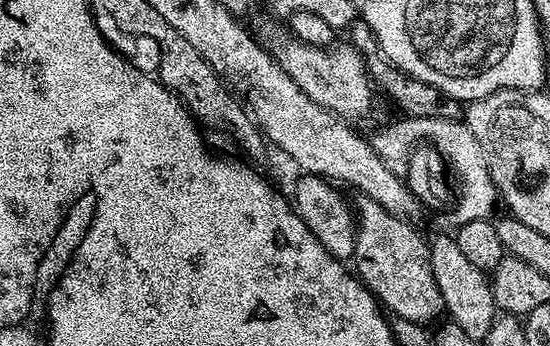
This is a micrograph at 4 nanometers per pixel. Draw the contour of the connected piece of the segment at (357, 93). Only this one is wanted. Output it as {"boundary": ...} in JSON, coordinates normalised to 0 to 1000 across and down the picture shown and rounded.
{"boundary":[[[487,55],[464,81],[465,101],[478,118],[480,136],[496,153],[504,185],[525,217],[529,237],[536,237],[536,249],[544,249],[544,260],[551,260],[551,272],[558,272],[565,295],[635,353],[669,318],[671,298],[682,280],[682,254],[673,234],[671,205],[664,197],[664,173],[647,139],[627,121],[595,139],[575,139],[540,116],[516,66]]]}

